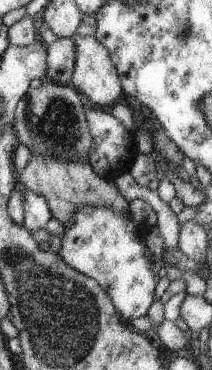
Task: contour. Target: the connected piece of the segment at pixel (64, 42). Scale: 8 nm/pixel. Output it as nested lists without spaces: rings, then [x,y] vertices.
[[[73,36],[58,38],[55,43],[47,47],[47,75],[46,79],[54,83],[69,84],[75,69],[75,41]]]

